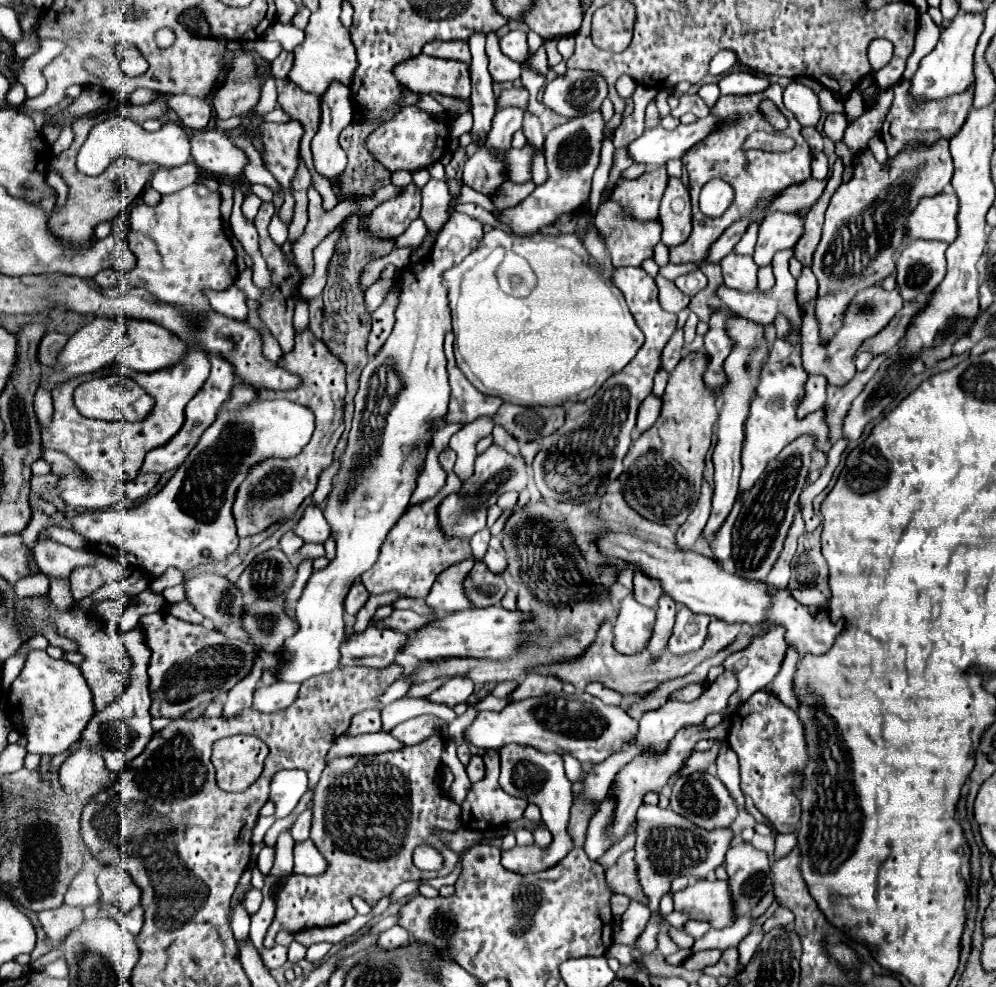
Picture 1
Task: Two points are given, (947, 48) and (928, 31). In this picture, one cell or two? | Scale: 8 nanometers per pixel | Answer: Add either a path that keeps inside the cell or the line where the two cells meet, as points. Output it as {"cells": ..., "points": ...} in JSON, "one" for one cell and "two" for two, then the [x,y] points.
{"cells":"two","points":[[911,80],[919,69],[921,60],[938,44],[941,28]]}

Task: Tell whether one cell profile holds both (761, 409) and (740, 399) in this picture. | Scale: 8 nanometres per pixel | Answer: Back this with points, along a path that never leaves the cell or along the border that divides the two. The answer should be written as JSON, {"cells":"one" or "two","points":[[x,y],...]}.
{"cells":"two","points":[[741,460],[745,439],[745,424],[747,424],[751,404],[755,399],[757,388],[760,384],[763,366],[766,364],[770,353]]}

